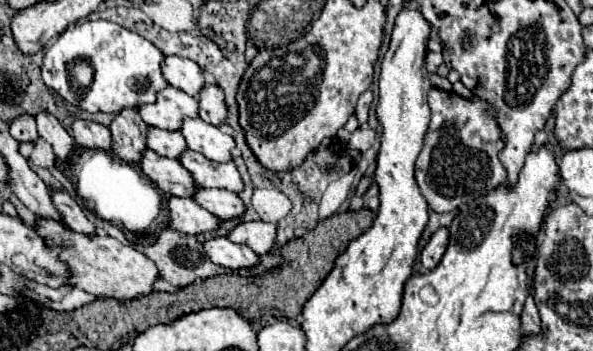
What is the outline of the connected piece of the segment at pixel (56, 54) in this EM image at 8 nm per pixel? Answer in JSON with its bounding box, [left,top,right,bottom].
[41,21,169,115]

